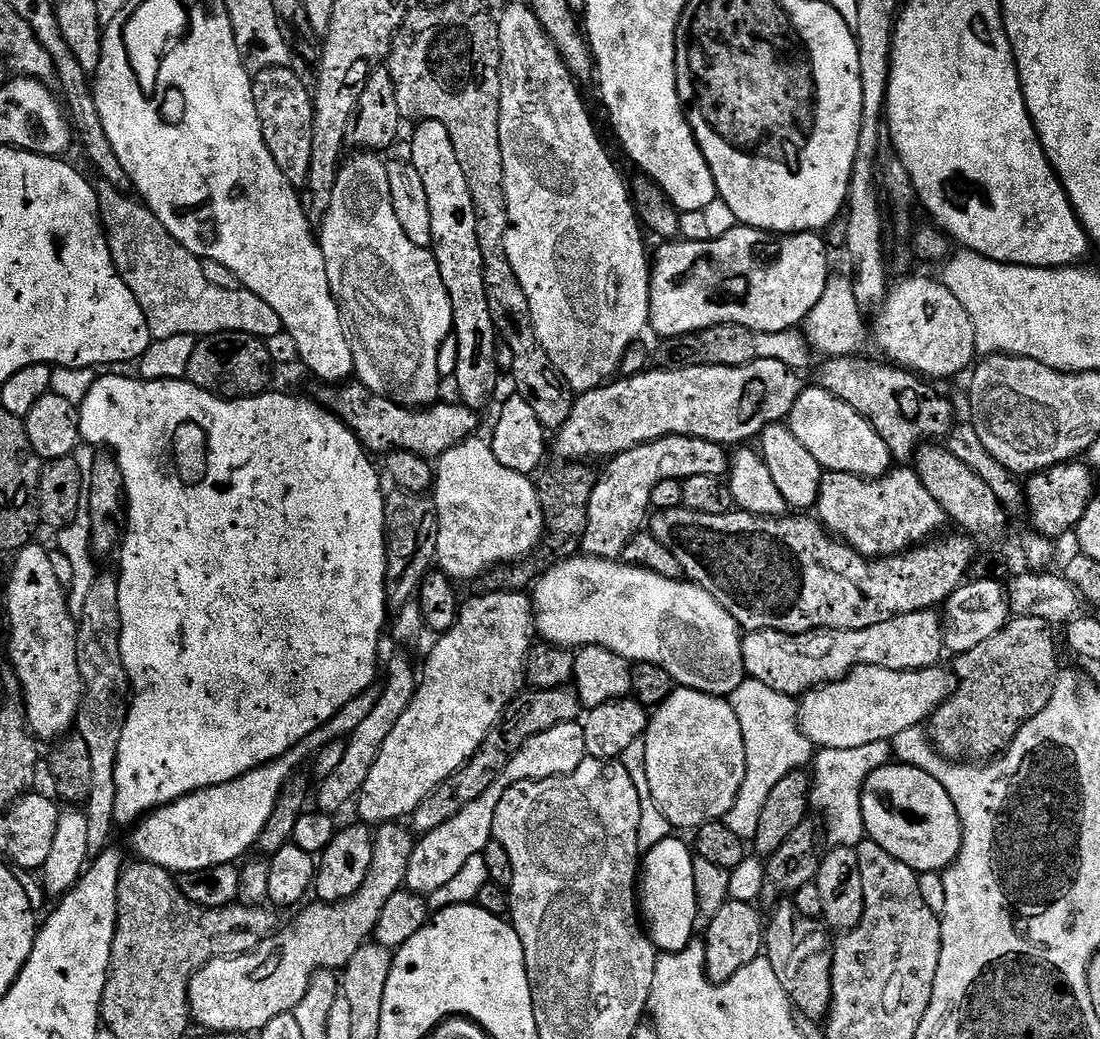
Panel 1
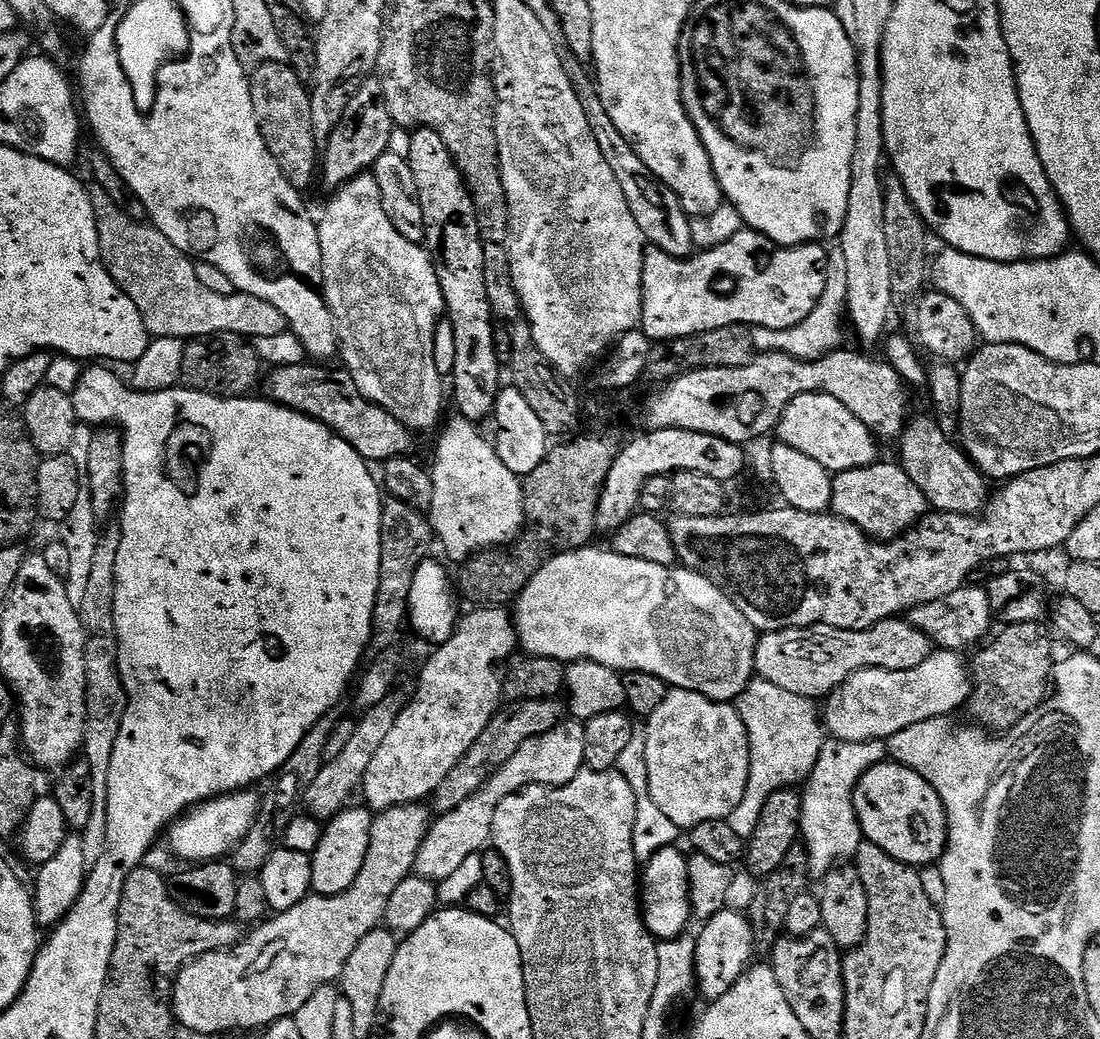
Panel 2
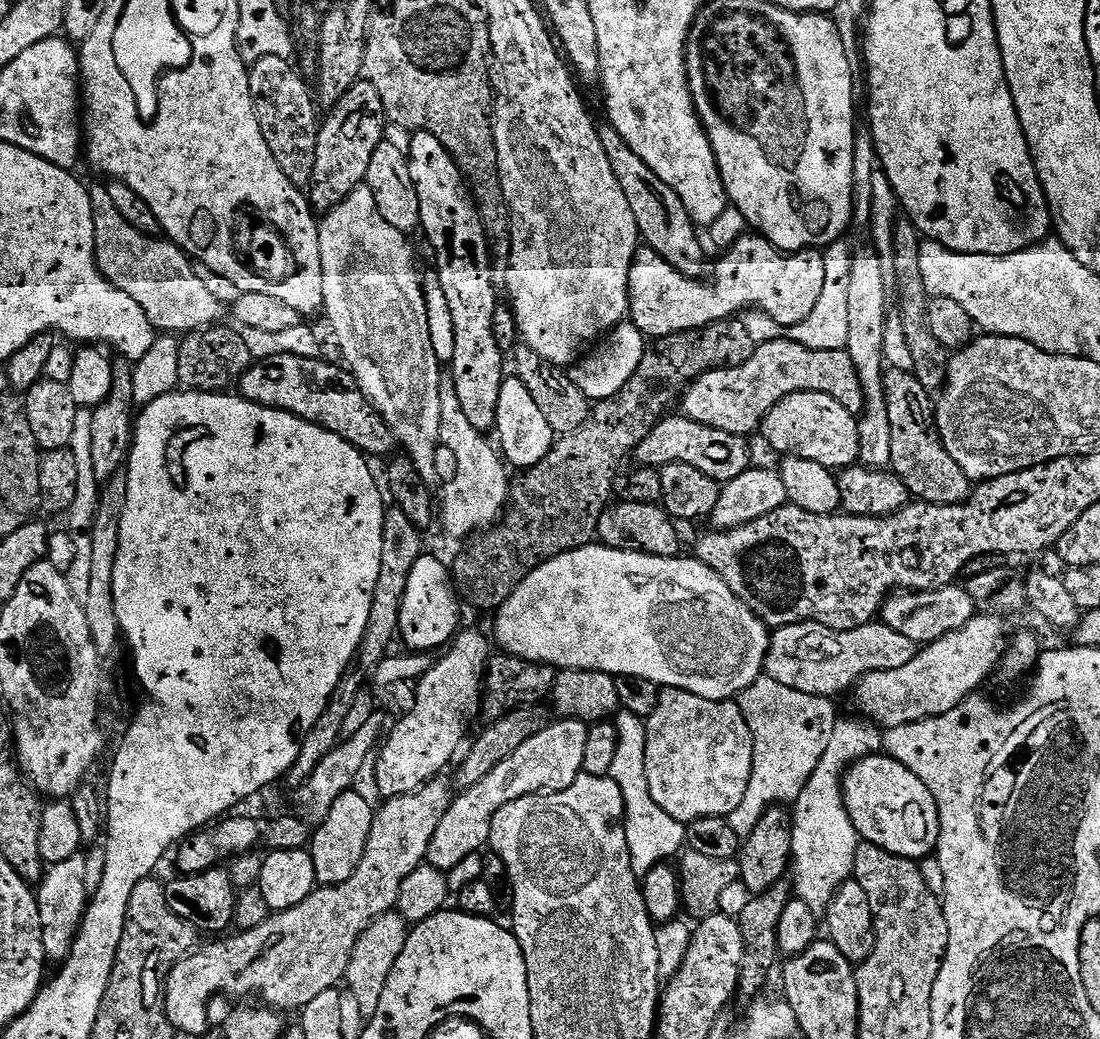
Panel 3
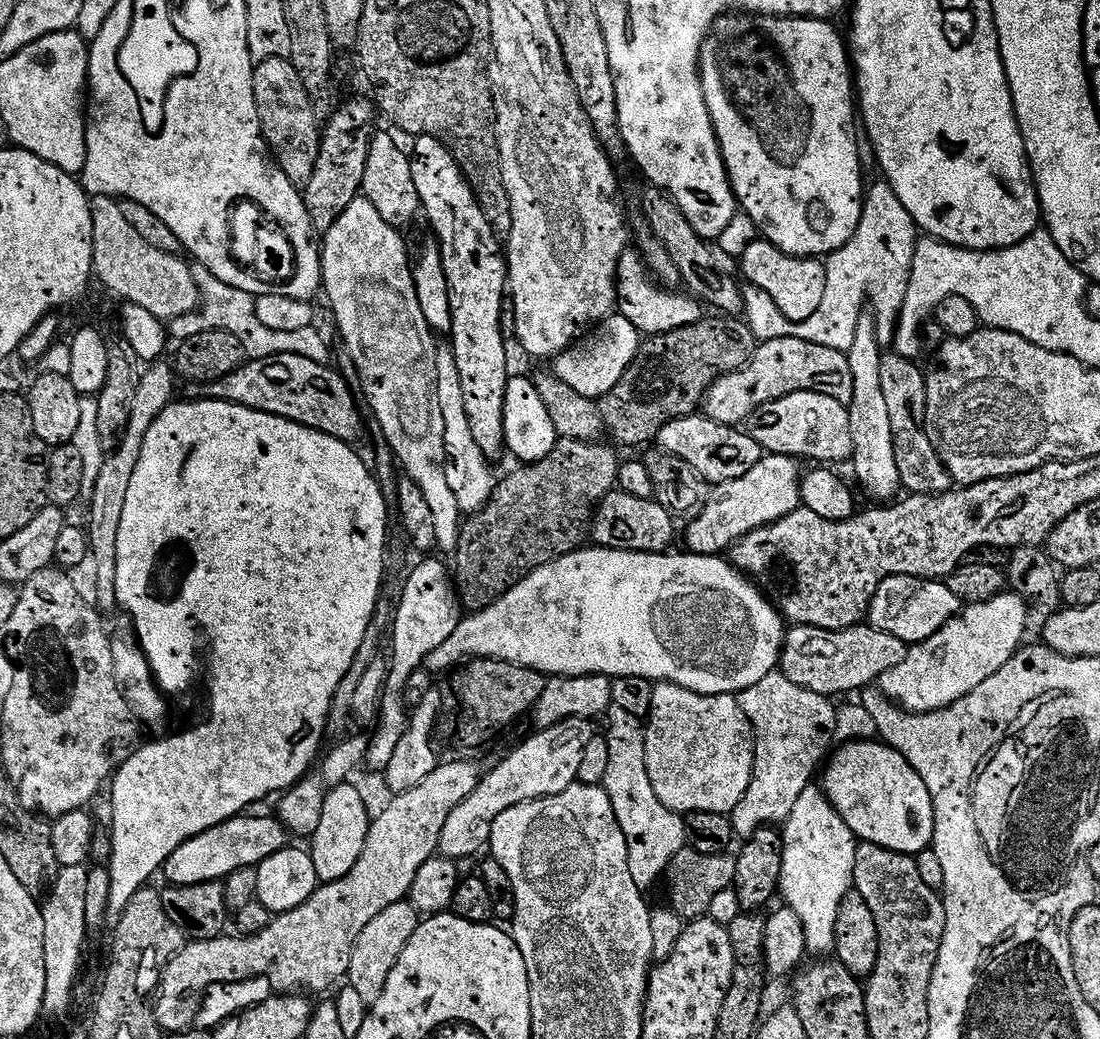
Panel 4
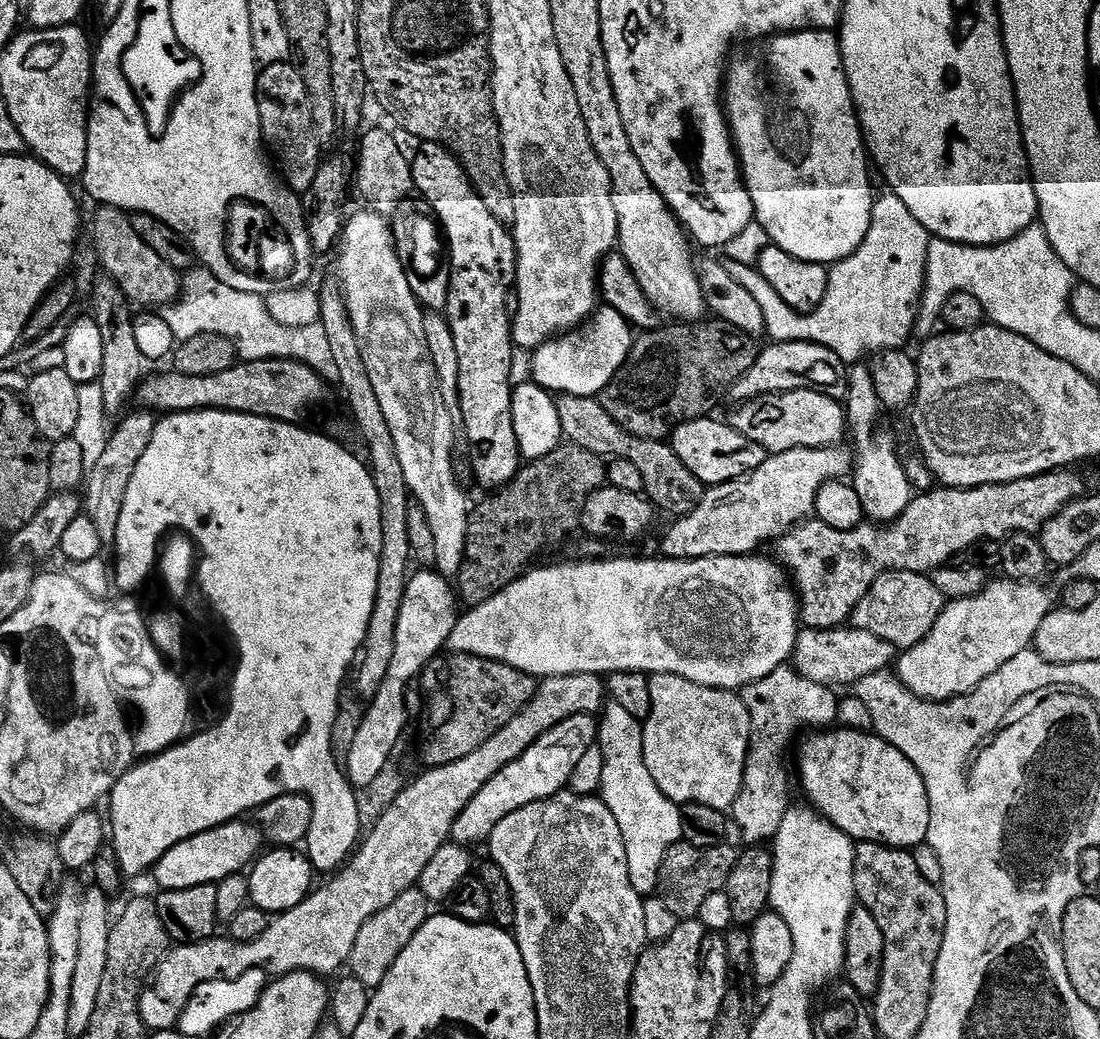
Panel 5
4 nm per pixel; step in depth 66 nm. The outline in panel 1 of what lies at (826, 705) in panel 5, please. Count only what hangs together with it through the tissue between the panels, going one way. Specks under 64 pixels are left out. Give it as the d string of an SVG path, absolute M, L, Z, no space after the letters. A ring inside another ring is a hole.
M745 678L738 690L732 692L730 703L734 714L738 714L742 738L746 742L746 778L742 778L742 790L738 790L738 798L734 806L730 806L726 822L738 838L752 842L758 834L758 820L762 818L766 798L770 798L770 792L786 774L807 769L813 763L814 745L800 727L800 708L793 697Z

